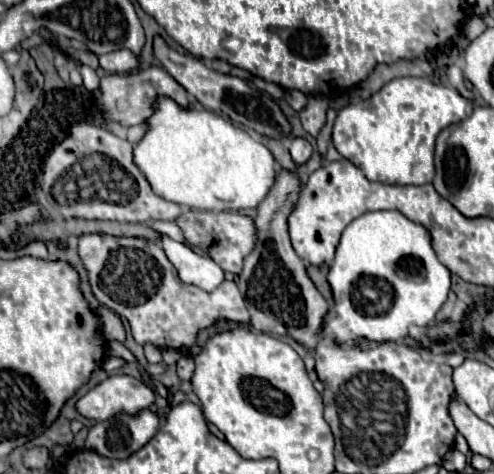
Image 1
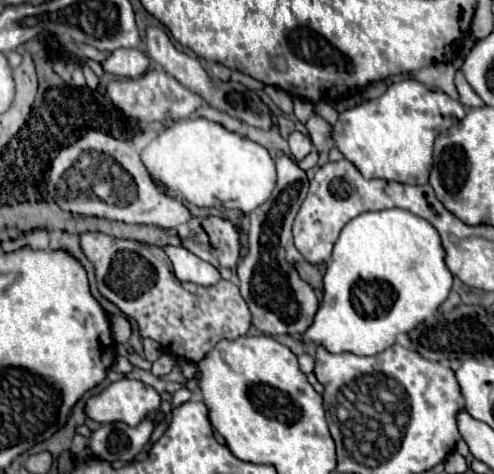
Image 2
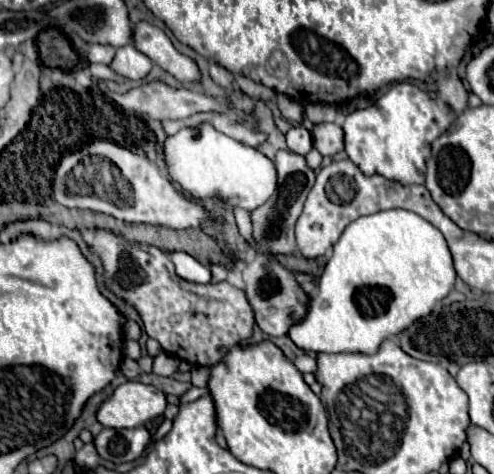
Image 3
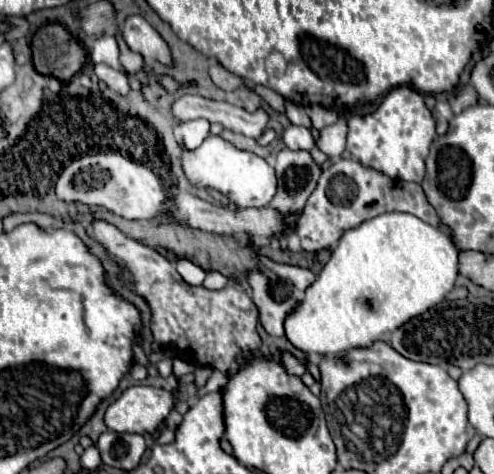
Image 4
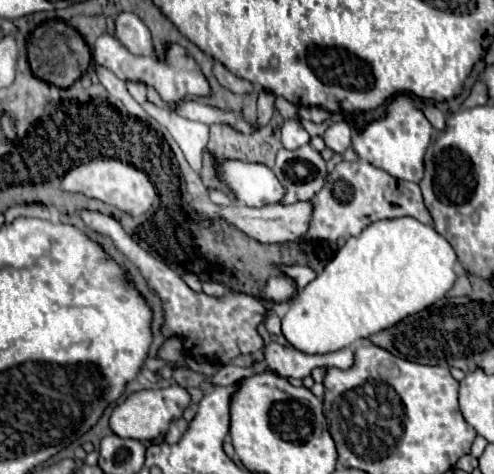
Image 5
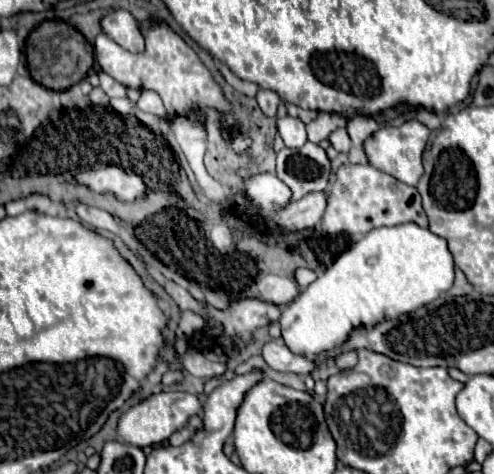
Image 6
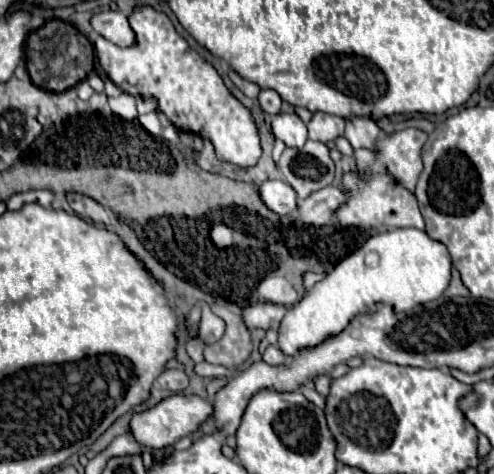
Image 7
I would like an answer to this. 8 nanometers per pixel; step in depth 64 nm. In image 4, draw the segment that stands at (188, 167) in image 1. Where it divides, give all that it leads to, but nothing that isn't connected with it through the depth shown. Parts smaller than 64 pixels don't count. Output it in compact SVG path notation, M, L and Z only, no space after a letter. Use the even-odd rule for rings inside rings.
M208 134L208 138L202 142L202 146L188 150L180 144L180 160L186 180L194 188L204 190L218 190L228 196L230 202L234 202L240 208L262 208L268 206L272 196L276 194L276 172L274 168L258 154L240 150L232 142L220 138L218 134Z

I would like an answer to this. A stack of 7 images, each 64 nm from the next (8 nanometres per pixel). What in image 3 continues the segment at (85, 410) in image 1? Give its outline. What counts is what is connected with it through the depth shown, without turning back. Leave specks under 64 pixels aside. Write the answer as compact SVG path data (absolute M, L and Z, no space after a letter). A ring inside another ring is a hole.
M128 380L124 384L116 386L112 396L100 404L100 408L96 412L96 420L108 428L138 428L138 426L146 424L148 420L158 418L164 412L164 408L166 408L166 398L158 388L146 386L136 380Z

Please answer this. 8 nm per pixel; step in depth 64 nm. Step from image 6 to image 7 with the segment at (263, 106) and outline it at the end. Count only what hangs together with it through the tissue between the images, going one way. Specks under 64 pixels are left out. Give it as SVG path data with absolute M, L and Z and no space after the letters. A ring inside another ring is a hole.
M260 90L258 102L260 102L262 110L264 110L266 114L270 114L270 116L274 116L274 114L280 112L282 100L280 100L280 96L278 96L274 90Z

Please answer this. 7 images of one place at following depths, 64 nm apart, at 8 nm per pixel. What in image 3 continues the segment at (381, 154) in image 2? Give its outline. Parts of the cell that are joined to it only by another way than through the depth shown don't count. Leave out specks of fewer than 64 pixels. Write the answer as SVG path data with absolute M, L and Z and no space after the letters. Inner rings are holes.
M396 82L370 108L356 110L346 116L344 152L364 172L364 176L380 174L400 184L424 184L426 160L430 158L430 144L448 130L458 116L452 108L440 108L434 98L412 82Z

